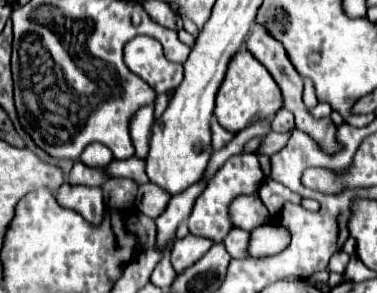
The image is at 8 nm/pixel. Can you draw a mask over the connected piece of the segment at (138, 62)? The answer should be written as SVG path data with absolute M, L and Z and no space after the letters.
M134 37L124 47L124 62L140 75L156 93L176 89L182 81L182 65L164 57L162 45L152 37Z

